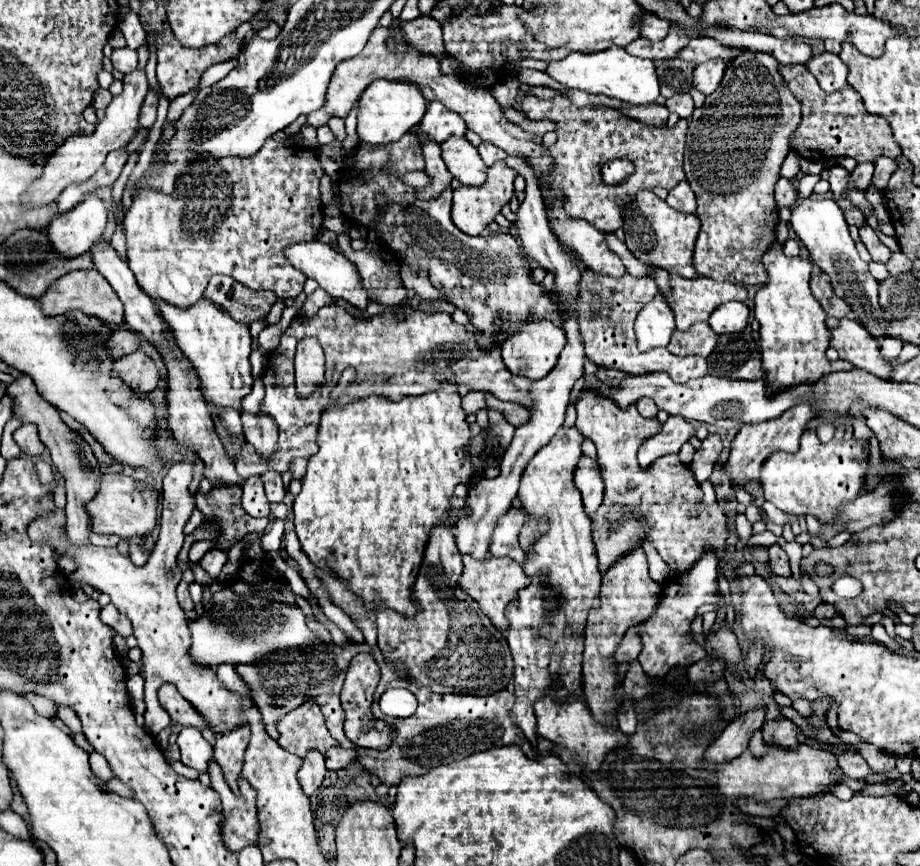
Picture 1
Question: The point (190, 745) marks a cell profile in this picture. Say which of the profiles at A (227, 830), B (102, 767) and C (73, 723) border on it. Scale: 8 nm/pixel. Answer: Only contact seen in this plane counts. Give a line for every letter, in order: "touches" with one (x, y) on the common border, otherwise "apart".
A: touches (207, 766)
B: apart
C: apart

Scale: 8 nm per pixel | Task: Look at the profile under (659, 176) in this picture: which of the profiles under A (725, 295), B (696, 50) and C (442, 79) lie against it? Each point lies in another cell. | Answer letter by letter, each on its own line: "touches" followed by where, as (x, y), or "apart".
A: apart
B: apart
C: touches (549, 165)

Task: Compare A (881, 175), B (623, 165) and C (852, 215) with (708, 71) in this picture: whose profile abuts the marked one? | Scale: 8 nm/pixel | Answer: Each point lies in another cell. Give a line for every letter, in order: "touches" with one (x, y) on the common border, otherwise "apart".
A: apart
B: apart
C: apart

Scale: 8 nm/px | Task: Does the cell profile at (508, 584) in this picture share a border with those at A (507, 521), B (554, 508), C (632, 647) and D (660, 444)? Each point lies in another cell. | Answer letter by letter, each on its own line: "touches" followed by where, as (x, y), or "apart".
A: touches (505, 555)
B: touches (517, 595)
C: apart
D: apart

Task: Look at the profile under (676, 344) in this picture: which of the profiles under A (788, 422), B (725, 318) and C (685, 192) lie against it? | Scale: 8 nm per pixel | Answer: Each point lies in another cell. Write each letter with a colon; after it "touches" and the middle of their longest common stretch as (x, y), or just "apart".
A: apart
B: touches (713, 329)
C: apart

